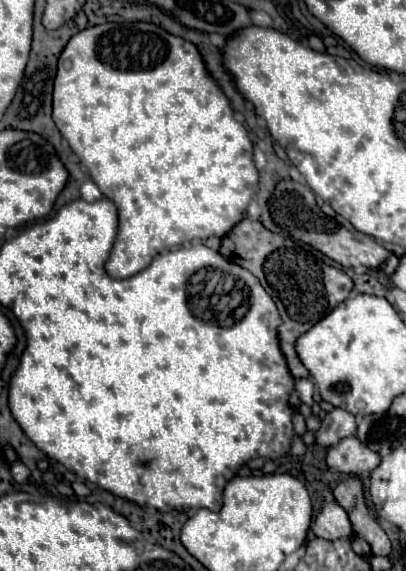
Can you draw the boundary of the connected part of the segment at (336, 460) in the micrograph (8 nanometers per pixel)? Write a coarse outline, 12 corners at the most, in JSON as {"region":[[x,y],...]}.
{"region":[[357,437],[327,453],[327,465],[341,473],[371,473],[379,453]]}

